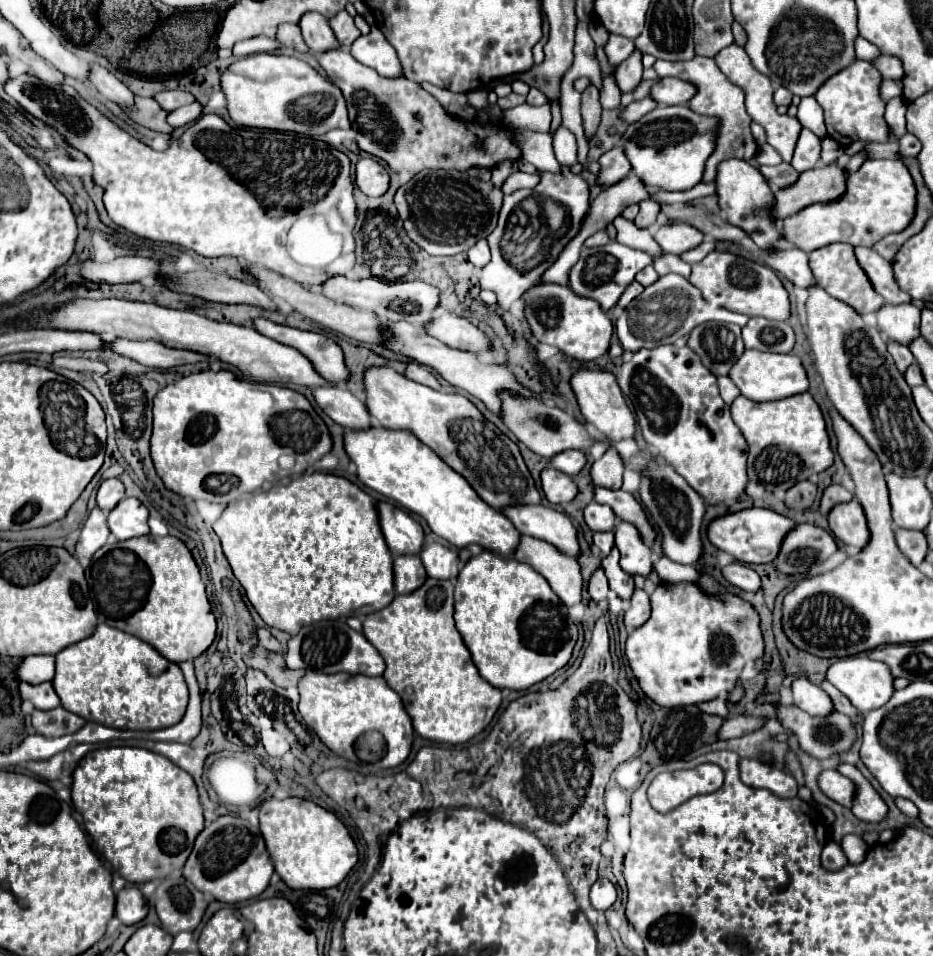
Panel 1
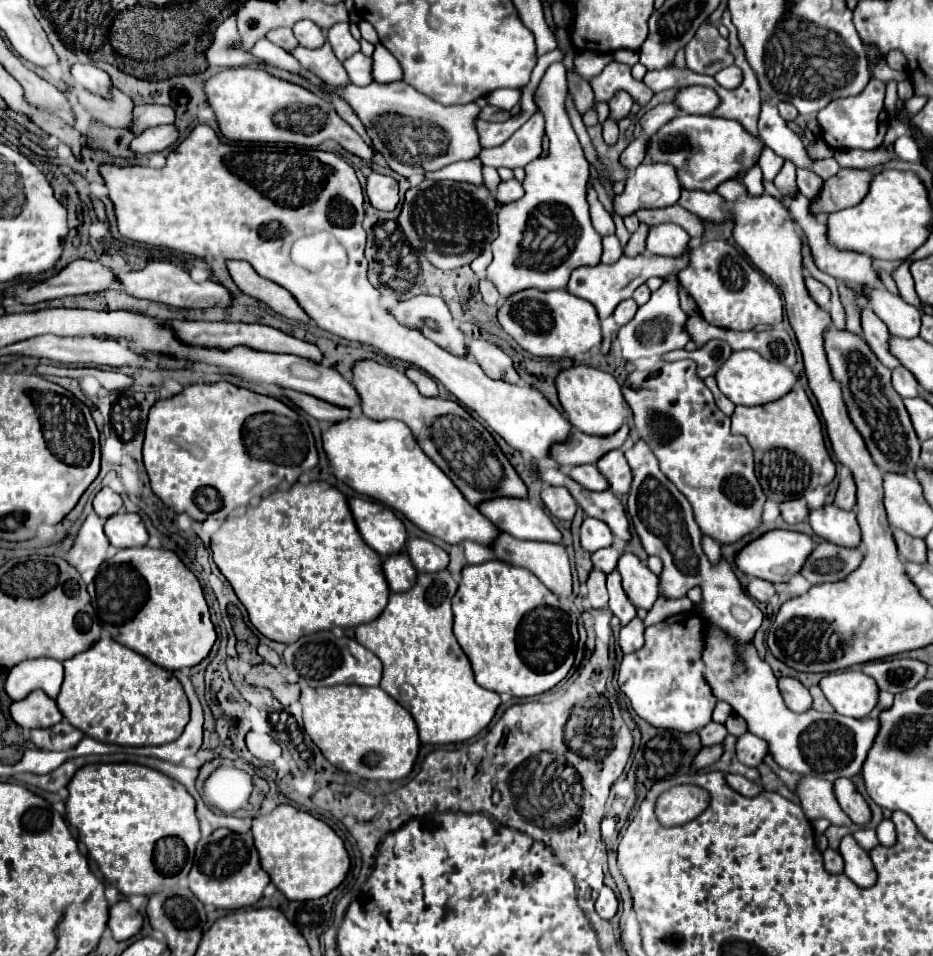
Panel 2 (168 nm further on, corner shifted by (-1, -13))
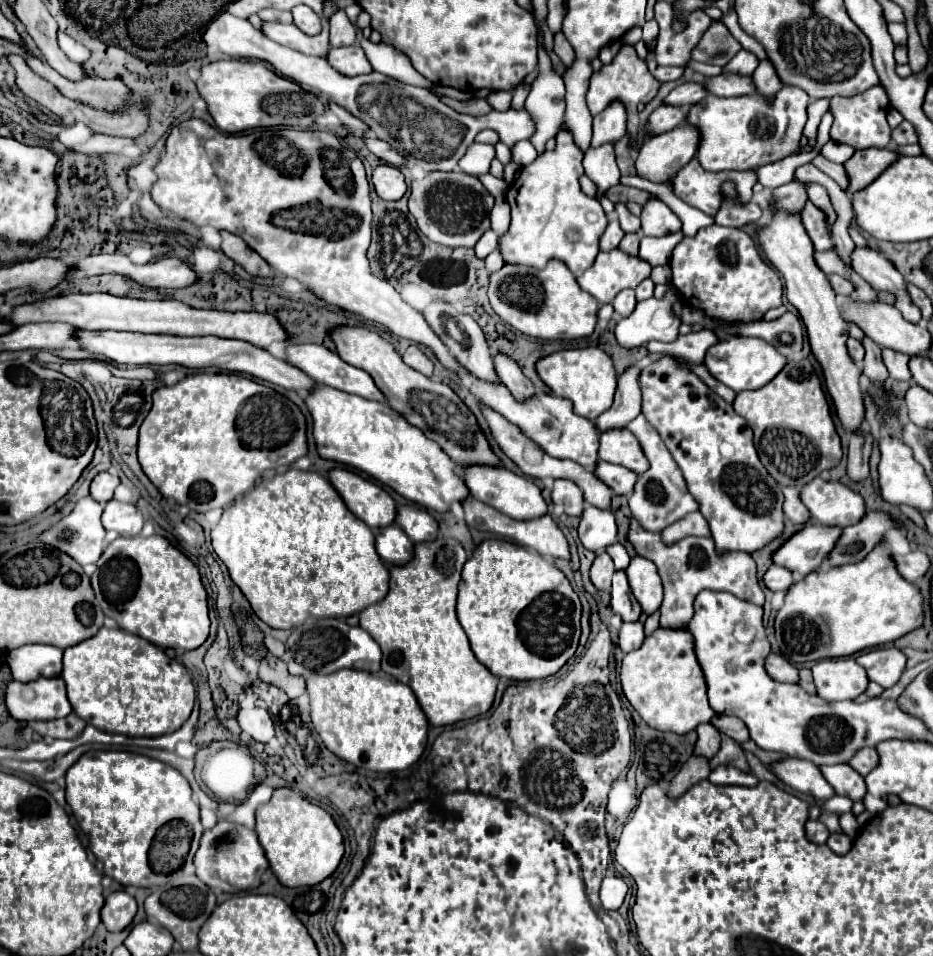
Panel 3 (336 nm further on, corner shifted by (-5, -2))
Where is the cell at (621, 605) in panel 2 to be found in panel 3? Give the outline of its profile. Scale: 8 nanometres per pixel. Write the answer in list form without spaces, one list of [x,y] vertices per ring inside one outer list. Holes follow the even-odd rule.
[[[623,570],[613,574],[613,590],[611,590],[611,610],[623,618],[623,622],[637,622],[641,616],[639,602],[631,596],[627,576]]]

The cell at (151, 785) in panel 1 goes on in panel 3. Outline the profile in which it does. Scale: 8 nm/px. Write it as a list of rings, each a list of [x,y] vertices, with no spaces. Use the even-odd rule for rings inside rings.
[[[95,750],[95,752],[87,752],[83,754],[69,770],[67,770],[67,804],[71,808],[71,812],[75,814],[77,818],[77,824],[79,828],[85,832],[87,840],[89,840],[89,848],[91,852],[95,854],[95,858],[99,860],[99,866],[101,866],[101,872],[105,876],[111,876],[113,880],[117,880],[121,886],[143,886],[143,888],[149,888],[149,886],[161,886],[165,884],[167,876],[173,874],[175,870],[183,868],[185,862],[193,862],[193,856],[199,848],[199,840],[201,840],[201,834],[203,834],[203,826],[201,826],[201,820],[199,820],[199,806],[193,802],[193,796],[191,796],[191,786],[189,782],[185,780],[185,776],[171,768],[169,764],[163,764],[159,760],[151,760],[147,756],[141,756],[141,754],[131,754],[131,752],[103,752],[103,750]]]

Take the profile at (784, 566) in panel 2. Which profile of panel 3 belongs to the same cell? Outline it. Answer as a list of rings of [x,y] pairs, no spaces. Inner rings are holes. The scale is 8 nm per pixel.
[[[807,524],[803,530],[793,534],[775,554],[773,562],[793,572],[809,574],[817,570],[835,548],[843,528],[839,526],[823,526],[823,524]]]

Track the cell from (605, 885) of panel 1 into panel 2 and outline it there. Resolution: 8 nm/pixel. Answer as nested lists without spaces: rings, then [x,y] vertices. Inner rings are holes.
[[[603,887],[601,893],[599,893],[599,899],[595,903],[595,909],[597,909],[599,917],[601,919],[613,919],[613,915],[617,913],[617,907],[619,907],[619,899],[613,893],[613,889],[611,887]]]

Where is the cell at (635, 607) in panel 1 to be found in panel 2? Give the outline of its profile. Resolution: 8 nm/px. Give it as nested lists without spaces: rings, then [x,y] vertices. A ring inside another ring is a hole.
[[[635,617],[631,623],[627,623],[627,627],[621,627],[619,633],[619,645],[623,649],[623,653],[633,653],[639,647],[643,647],[643,621],[639,617]]]

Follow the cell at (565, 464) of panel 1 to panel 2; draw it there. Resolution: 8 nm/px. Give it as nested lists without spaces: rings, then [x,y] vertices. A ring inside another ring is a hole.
[[[595,465],[571,467],[567,475],[573,481],[577,481],[581,487],[585,487],[585,489],[591,489],[591,491],[603,491],[603,489],[607,489],[607,481],[603,479],[603,475],[597,471]]]

